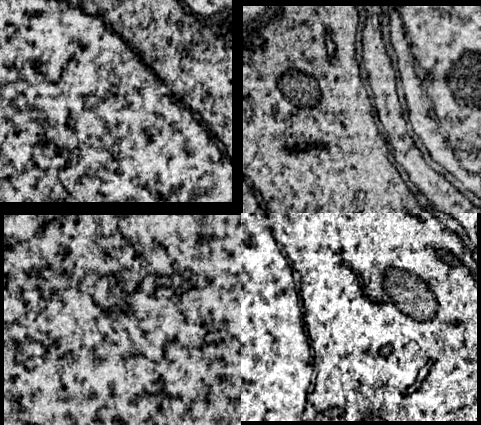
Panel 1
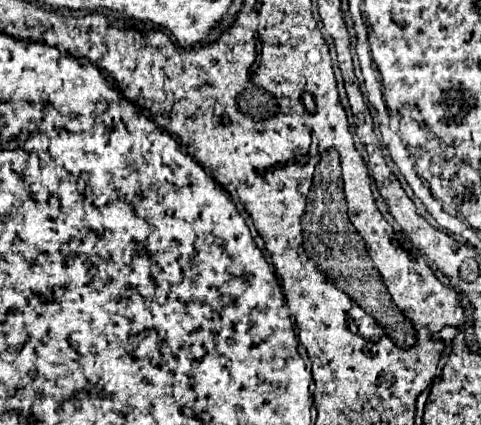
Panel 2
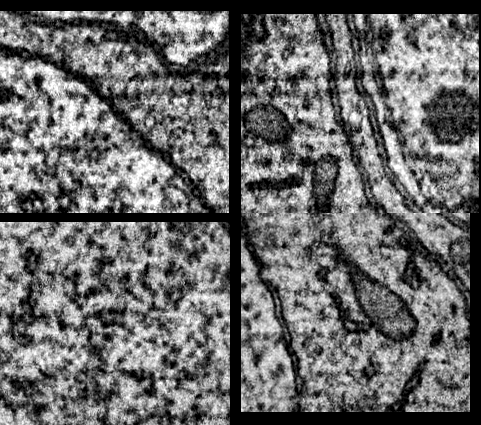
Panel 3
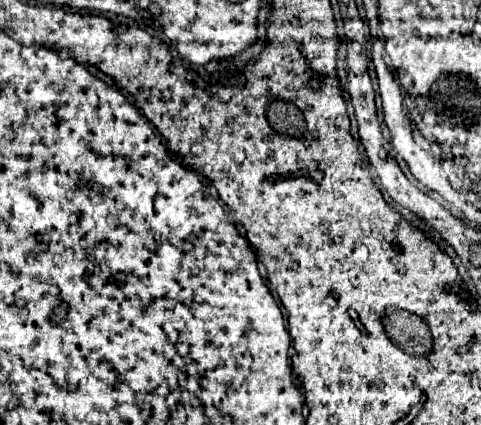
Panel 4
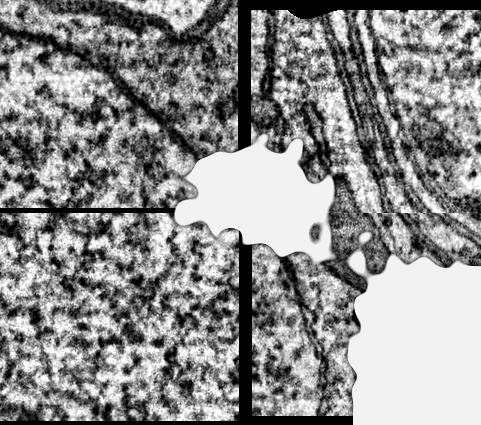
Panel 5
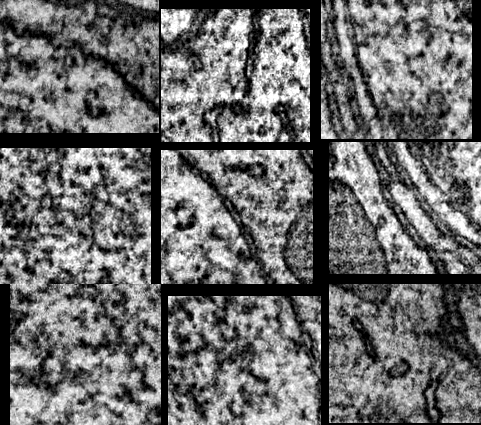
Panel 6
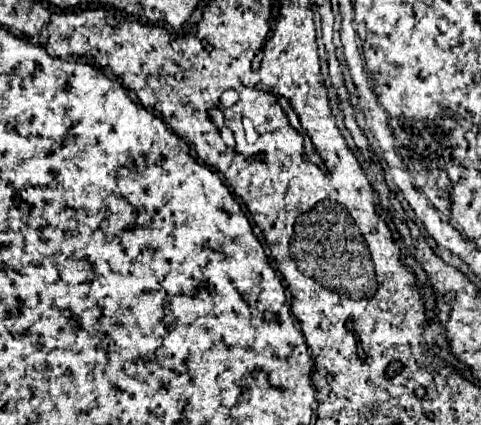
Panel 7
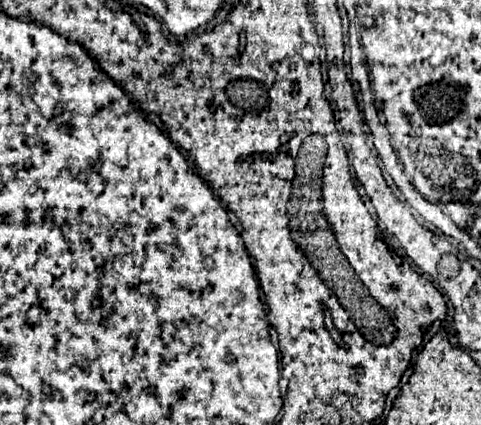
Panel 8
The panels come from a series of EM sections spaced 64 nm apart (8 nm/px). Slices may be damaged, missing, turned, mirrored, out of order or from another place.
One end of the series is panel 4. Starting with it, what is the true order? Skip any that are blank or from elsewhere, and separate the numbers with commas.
4, 1, 3, 8, 2, 5, 6, 7

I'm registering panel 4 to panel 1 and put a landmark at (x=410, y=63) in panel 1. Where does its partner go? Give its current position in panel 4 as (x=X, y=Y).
(x=389, y=86)

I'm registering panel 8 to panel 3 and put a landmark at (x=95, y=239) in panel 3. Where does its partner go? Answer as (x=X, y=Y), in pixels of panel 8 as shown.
(x=86, y=210)

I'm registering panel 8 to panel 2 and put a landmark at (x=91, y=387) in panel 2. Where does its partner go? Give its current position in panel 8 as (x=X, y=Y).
(x=63, y=367)

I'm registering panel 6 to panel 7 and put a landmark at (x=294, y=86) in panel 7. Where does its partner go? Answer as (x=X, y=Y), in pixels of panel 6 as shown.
(x=283, y=94)

